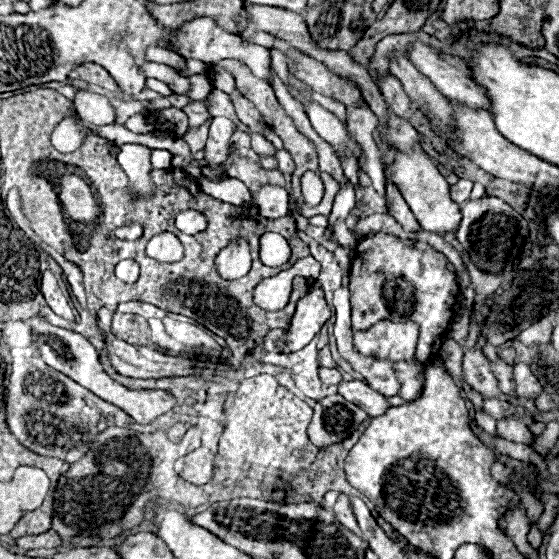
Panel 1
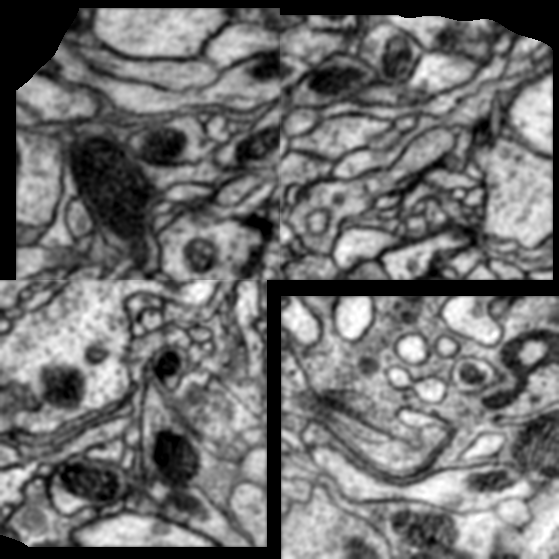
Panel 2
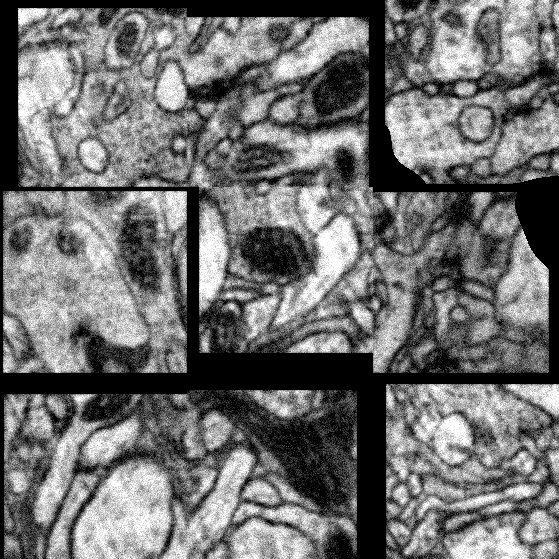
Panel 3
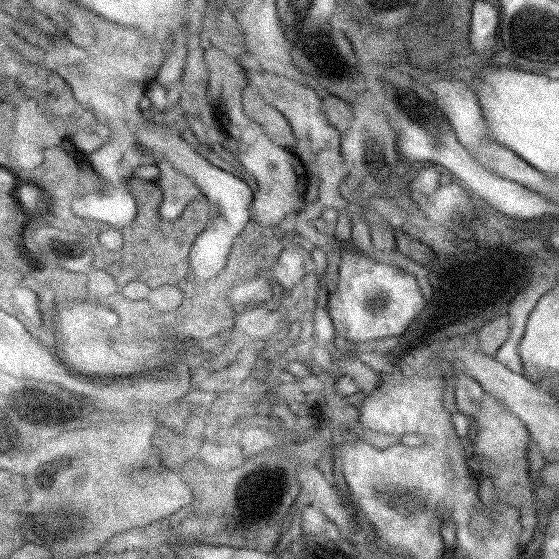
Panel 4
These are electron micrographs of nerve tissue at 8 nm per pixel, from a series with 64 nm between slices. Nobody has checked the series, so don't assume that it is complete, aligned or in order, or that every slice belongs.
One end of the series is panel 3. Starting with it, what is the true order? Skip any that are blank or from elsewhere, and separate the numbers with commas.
3, 4, 2, 1

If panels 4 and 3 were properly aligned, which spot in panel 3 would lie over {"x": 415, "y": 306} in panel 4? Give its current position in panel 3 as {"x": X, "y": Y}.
{"x": 279, "y": 412}

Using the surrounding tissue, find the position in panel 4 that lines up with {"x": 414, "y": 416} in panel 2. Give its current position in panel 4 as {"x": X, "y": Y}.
{"x": 102, "y": 315}

